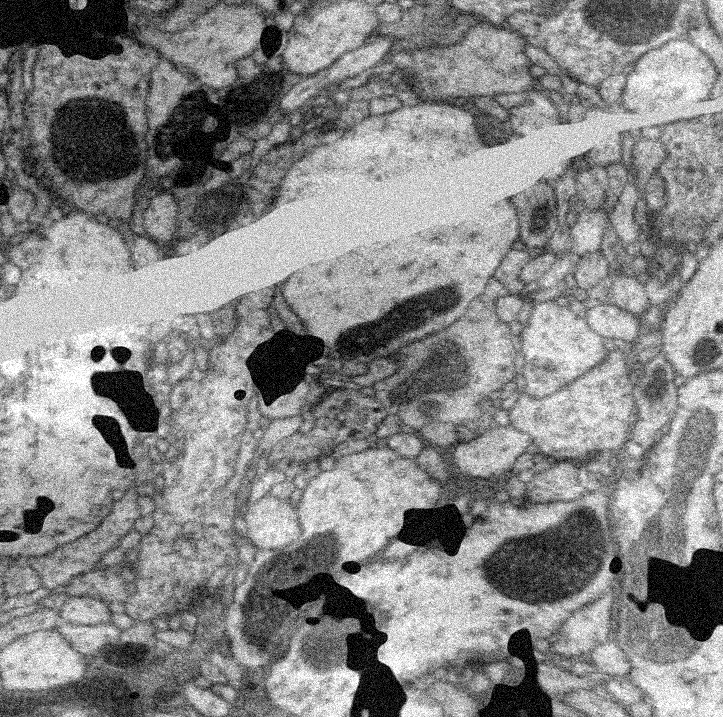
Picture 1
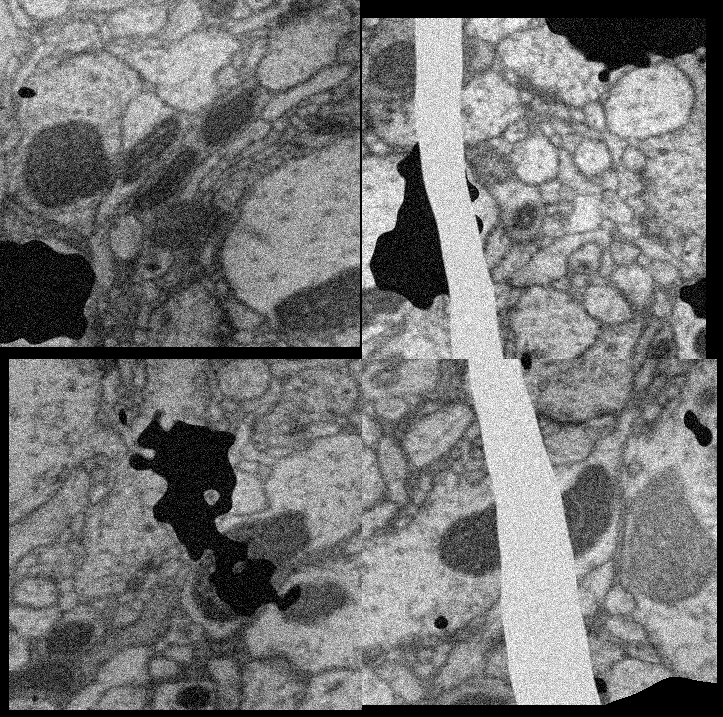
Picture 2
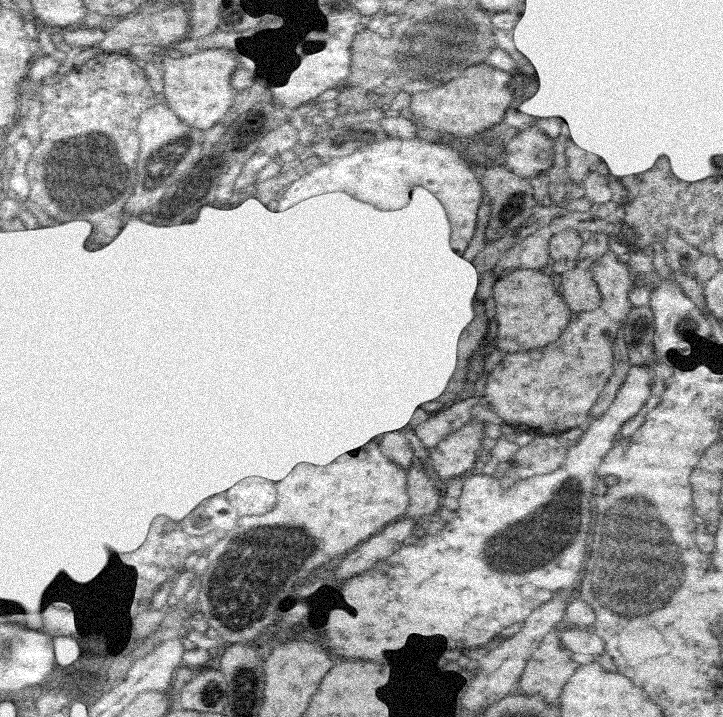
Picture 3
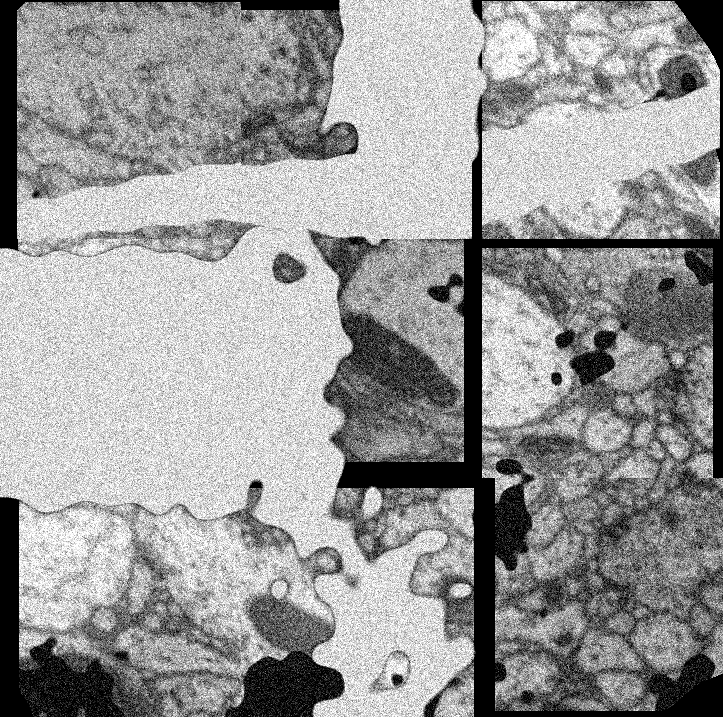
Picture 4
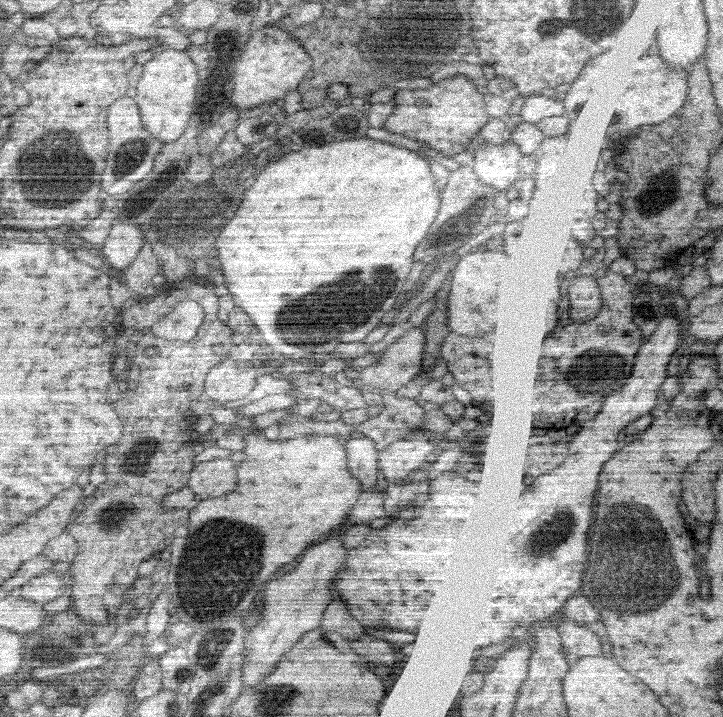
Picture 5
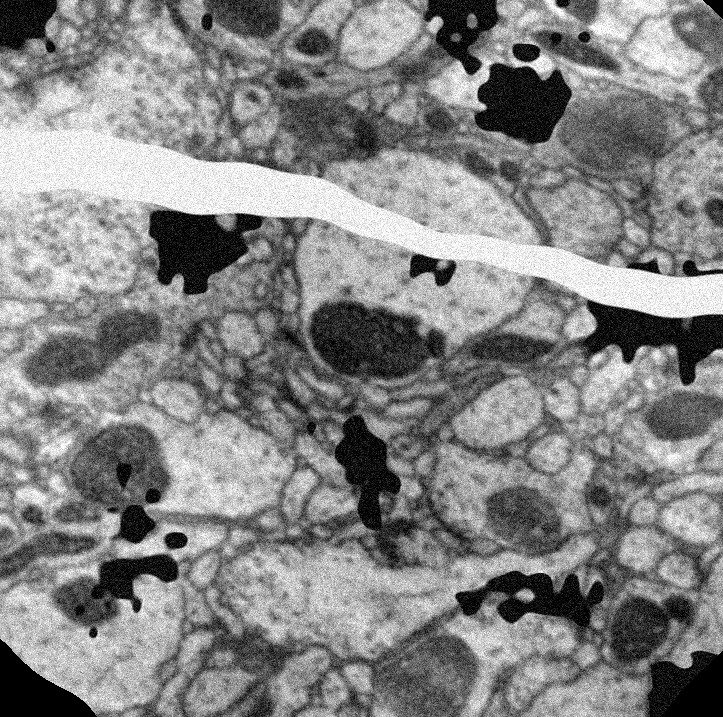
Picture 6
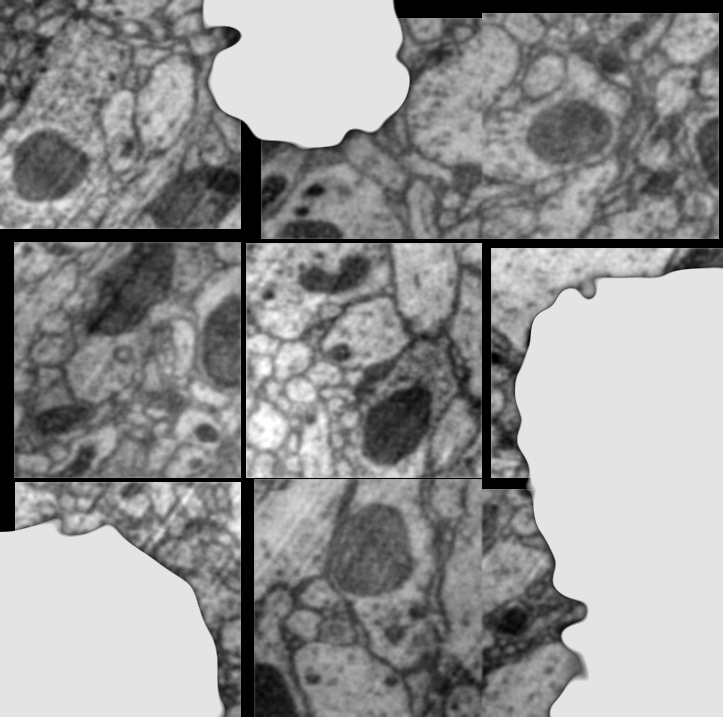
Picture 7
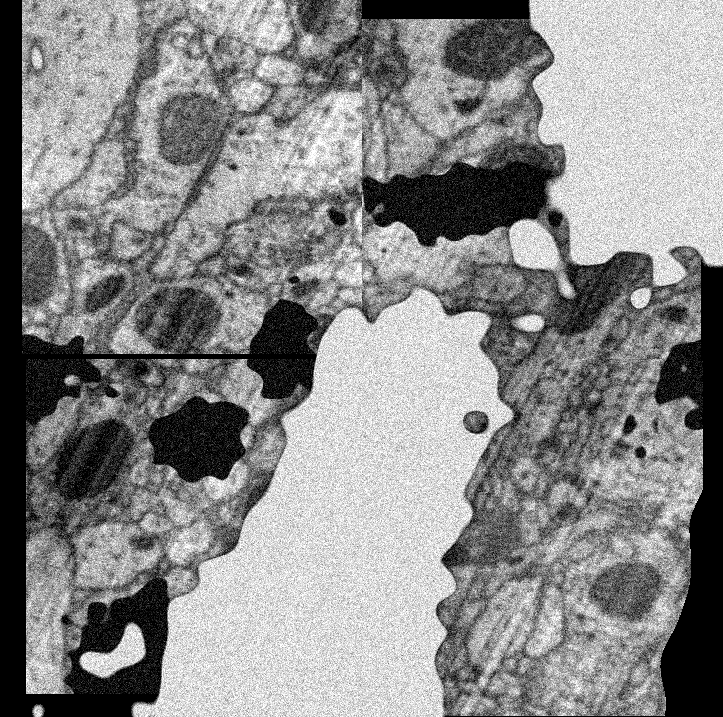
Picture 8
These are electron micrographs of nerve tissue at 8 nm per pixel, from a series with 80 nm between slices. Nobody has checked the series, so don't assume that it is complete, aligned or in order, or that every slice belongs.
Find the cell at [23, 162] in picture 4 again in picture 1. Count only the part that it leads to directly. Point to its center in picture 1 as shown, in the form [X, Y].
[43, 619]

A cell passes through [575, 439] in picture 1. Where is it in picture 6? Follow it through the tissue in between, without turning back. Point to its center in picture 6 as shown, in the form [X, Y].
[501, 498]

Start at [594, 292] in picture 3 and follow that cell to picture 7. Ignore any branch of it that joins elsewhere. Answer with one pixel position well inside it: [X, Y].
[544, 74]

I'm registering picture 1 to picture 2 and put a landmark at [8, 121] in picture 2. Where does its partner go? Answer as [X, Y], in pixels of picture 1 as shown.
[19, 92]

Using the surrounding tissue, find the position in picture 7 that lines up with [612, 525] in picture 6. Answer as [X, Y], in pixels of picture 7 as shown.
[647, 86]

